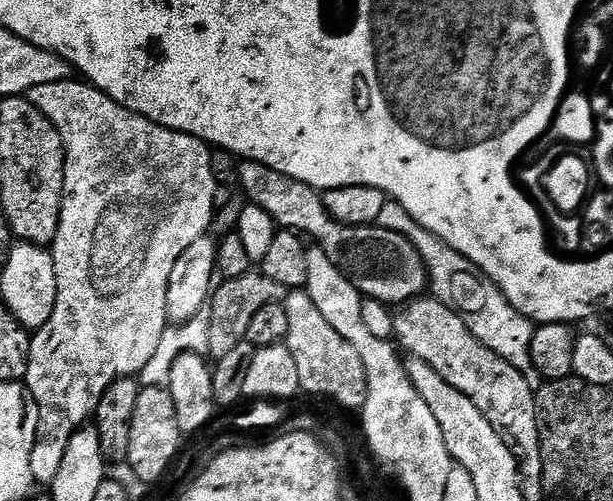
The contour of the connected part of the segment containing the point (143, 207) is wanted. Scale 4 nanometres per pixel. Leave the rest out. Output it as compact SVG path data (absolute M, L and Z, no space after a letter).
M71 77L64 81L52 81L49 85L36 85L36 89L28 92L28 98L32 105L36 105L36 109L40 109L40 113L44 113L44 117L48 117L48 121L52 121L52 125L60 133L66 150L62 212L58 232L52 244L56 269L56 309L52 309L52 317L48 317L46 324L33 332L28 357L28 373L24 380L26 388L30 390L38 406L38 428L36 441L32 445L32 477L35 484L49 485L54 482L56 472L60 469L60 461L64 461L64 449L68 449L68 441L72 441L79 427L93 416L100 397L104 397L104 389L108 389L108 385L112 385L112 381L117 379L129 375L137 376L144 369L144 365L152 361L152 356L160 346L160 337L164 337L168 326L166 318L168 277L172 277L172 268L176 266L176 261L180 261L180 253L184 253L184 249L188 249L192 241L196 241L211 230L210 222L216 216L213 194L219 184L212 177L211 148L203 139L197 139L183 131L173 131L140 113L129 111L116 101L112 101L110 95L97 91L85 81Z

